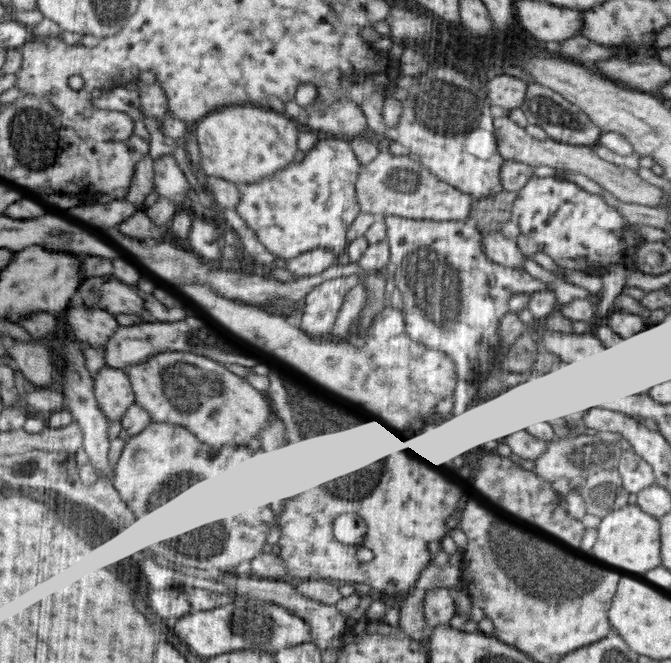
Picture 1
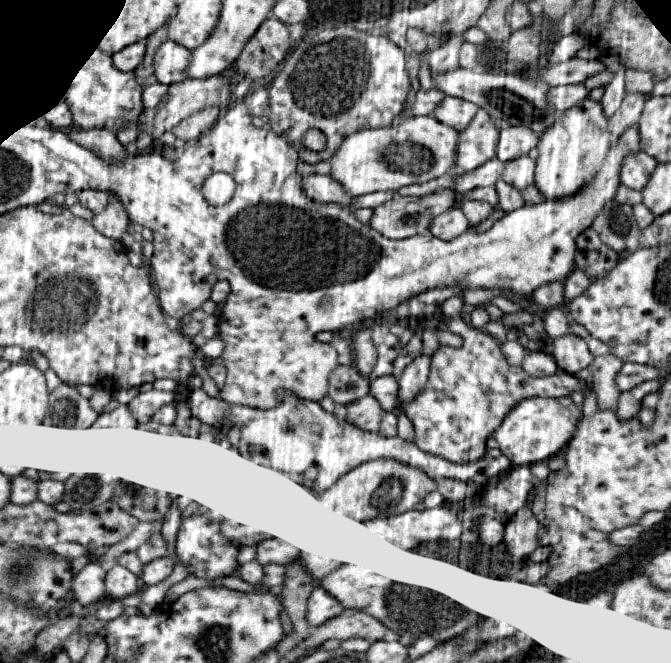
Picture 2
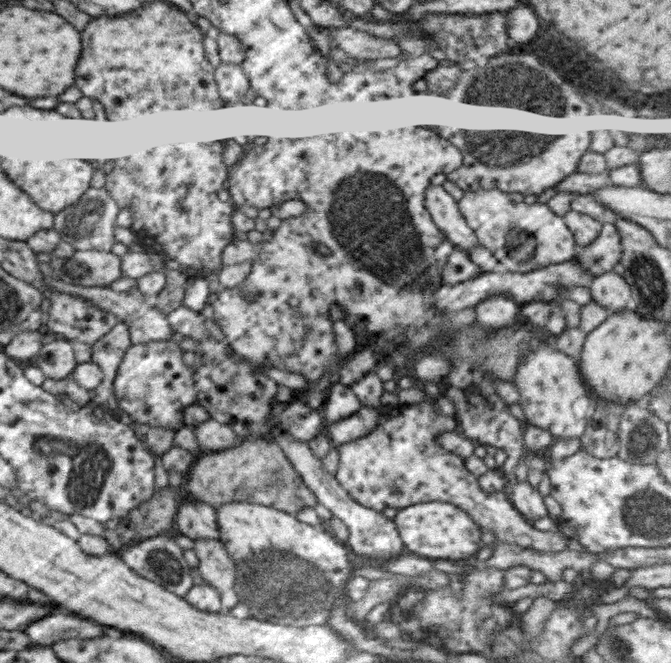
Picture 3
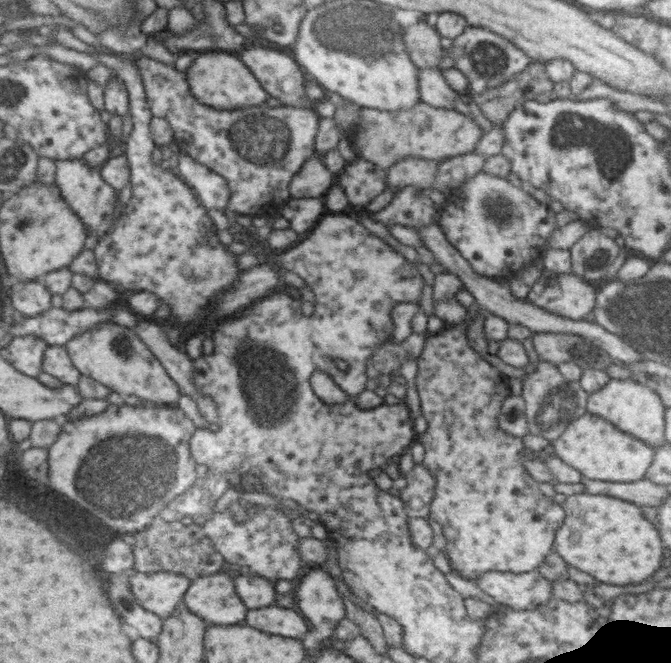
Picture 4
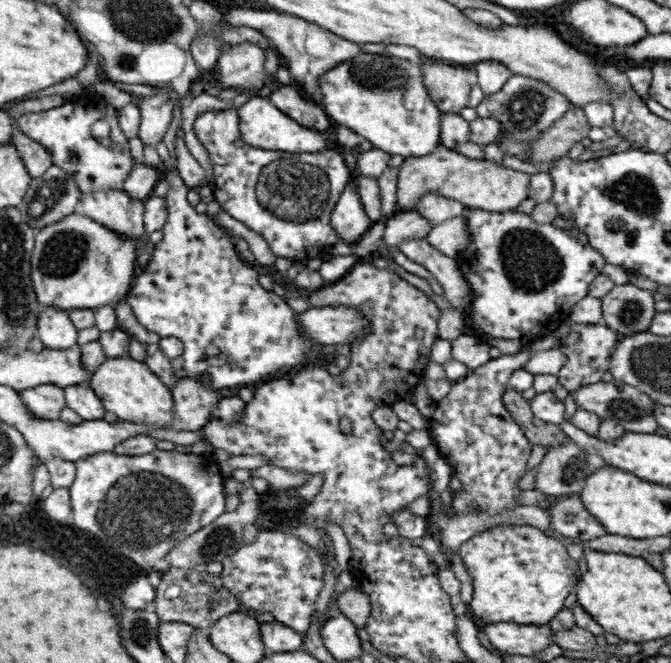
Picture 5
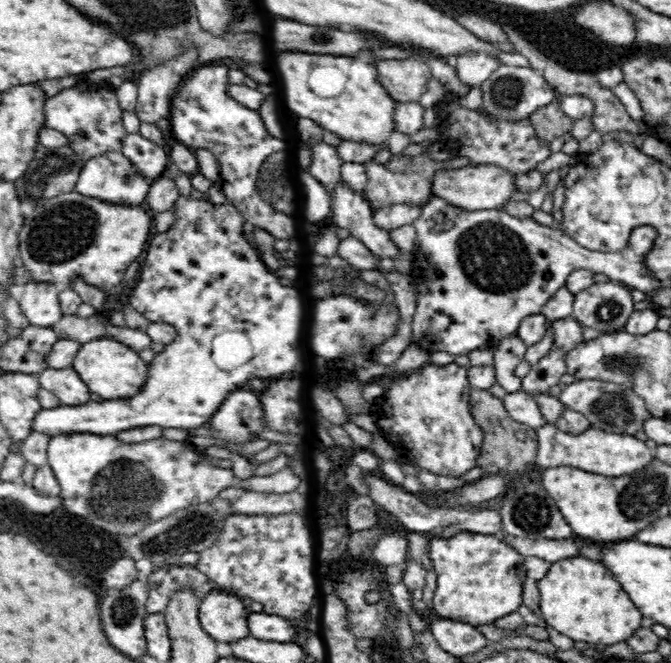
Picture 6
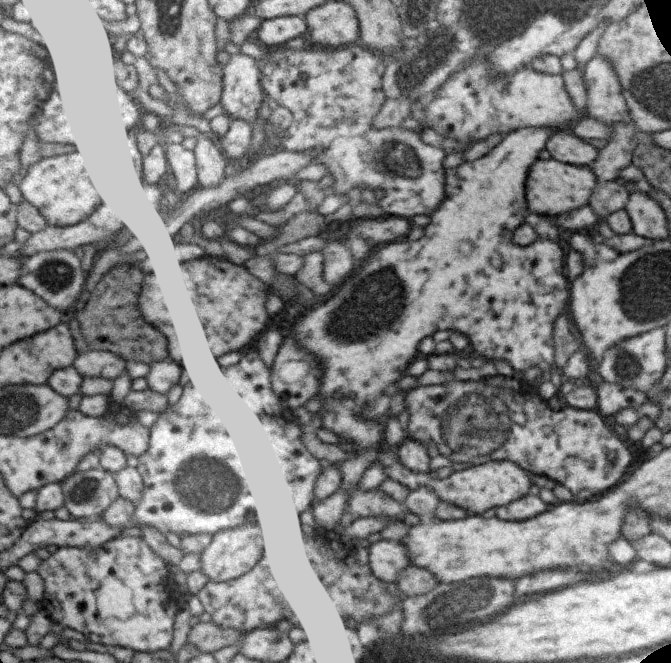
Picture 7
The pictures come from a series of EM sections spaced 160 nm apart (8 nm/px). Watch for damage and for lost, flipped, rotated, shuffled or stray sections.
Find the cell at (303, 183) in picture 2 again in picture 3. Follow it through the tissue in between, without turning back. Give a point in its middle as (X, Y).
(440, 206)

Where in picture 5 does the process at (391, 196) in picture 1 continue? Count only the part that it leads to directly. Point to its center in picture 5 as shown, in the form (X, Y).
(481, 185)

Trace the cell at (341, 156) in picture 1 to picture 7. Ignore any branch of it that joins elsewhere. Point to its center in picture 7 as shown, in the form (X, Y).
(498, 417)

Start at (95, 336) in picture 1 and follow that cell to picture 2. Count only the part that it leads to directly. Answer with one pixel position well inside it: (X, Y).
(512, 143)

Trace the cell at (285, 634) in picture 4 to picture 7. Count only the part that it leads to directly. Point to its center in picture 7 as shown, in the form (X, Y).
(297, 0)

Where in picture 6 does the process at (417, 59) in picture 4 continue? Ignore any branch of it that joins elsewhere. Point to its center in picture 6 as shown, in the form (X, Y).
(405, 79)

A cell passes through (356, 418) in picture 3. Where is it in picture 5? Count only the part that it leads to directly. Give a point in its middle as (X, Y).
(349, 223)

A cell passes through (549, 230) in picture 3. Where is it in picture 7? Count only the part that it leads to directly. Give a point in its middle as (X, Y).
(551, 187)

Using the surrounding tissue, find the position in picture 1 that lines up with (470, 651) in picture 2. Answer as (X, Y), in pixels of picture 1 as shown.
(445, 35)

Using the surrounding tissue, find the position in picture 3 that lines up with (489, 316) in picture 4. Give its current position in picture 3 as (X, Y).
(158, 300)

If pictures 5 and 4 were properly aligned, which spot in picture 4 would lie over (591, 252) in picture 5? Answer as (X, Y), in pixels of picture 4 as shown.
(557, 194)

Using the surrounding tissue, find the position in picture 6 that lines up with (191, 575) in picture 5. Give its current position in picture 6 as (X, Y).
(178, 565)

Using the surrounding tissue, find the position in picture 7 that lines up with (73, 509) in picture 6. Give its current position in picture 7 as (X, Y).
(508, 43)

